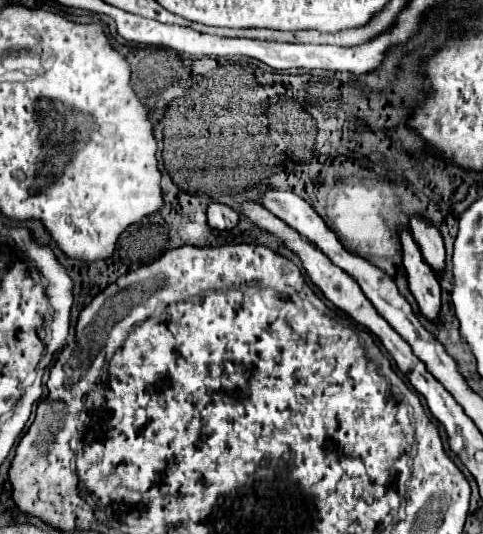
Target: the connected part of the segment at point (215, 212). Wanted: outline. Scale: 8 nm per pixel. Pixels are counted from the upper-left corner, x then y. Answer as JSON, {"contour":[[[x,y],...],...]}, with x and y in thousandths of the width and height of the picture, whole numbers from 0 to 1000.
{"contour":[[[435,382],[431,386],[431,419],[447,431],[480,431],[497,412],[497,401],[468,382]]]}

